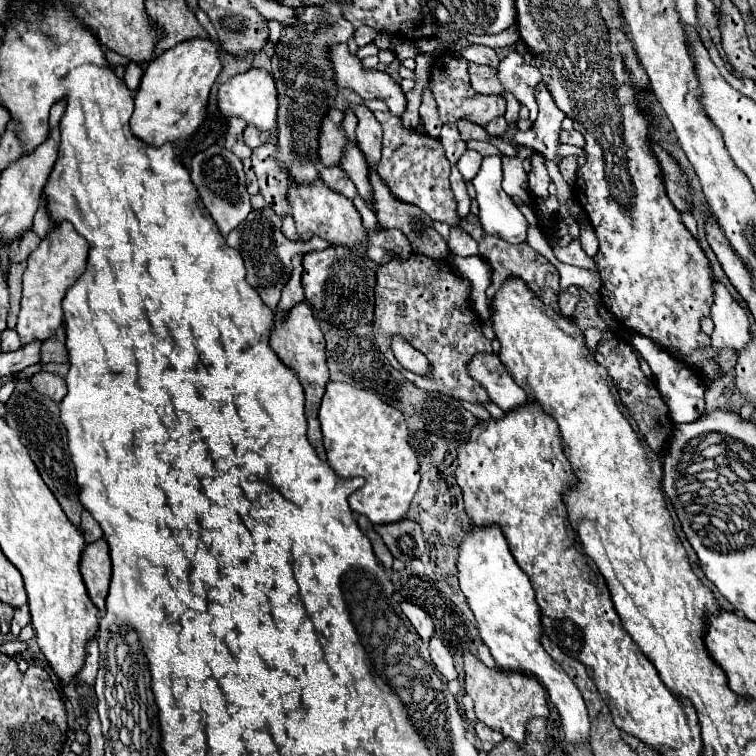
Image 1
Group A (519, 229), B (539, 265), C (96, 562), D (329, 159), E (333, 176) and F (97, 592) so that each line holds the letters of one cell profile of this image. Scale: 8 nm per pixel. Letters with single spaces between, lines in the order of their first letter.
A
B
C F
D
E

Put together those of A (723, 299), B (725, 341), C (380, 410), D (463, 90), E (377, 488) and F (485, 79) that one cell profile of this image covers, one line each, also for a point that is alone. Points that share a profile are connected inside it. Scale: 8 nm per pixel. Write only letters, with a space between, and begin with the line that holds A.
A B
C E
D
F

